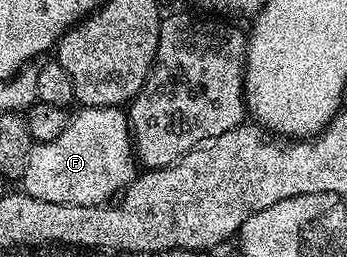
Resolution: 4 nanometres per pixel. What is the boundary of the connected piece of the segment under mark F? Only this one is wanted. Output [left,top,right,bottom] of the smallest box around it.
[23,106,139,206]

